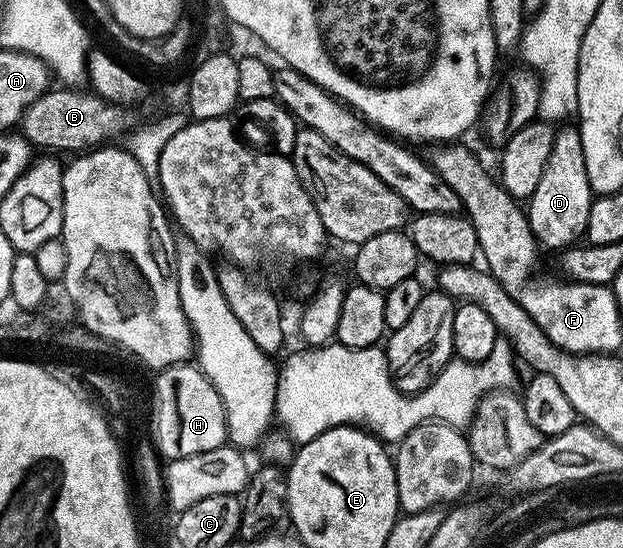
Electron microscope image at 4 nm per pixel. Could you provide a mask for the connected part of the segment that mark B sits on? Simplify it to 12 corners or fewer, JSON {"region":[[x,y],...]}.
{"region":[[68,86],[42,93],[18,125],[29,145],[91,150],[117,105]]}

